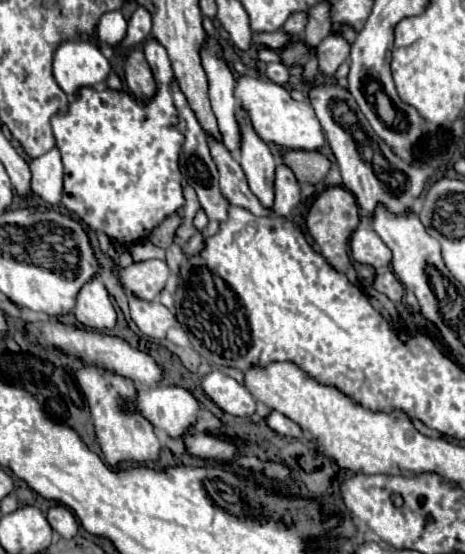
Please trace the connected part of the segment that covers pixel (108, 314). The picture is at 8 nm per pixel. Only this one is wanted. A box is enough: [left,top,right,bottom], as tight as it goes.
[73,276,117,330]

